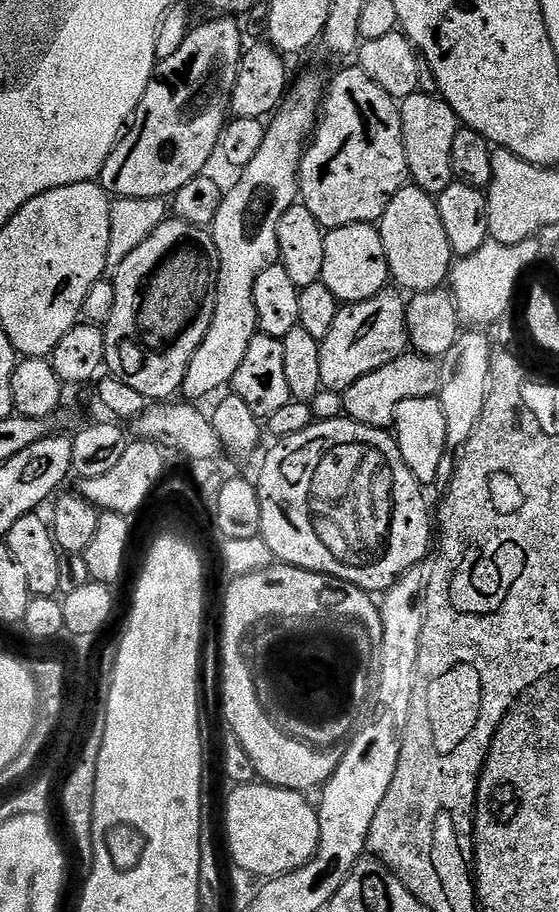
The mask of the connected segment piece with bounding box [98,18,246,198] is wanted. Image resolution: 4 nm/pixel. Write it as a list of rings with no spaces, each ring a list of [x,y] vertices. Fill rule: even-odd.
[[[212,18],[216,20],[208,20],[205,24],[200,24],[189,31],[182,46],[170,58],[159,61],[156,71],[152,73],[150,82],[146,86],[146,94],[142,94],[142,102],[138,106],[135,116],[132,117],[125,133],[121,136],[120,141],[116,144],[116,149],[110,154],[110,158],[106,162],[106,166],[100,172],[99,185],[105,192],[113,197],[119,198],[172,198],[175,197],[178,190],[182,190],[182,186],[186,186],[186,182],[190,182],[195,176],[201,175],[205,171],[204,168],[215,157],[218,152],[220,142],[220,133],[224,131],[226,121],[230,116],[232,107],[232,91],[236,85],[238,78],[238,70],[240,69],[240,57],[246,47],[245,41],[240,41],[240,28],[232,18]]]

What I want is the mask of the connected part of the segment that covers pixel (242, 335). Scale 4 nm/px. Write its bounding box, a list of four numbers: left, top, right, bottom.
[182,76,325,402]

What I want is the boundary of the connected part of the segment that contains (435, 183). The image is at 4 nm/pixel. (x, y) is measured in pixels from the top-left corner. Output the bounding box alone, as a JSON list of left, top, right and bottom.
[399,91,462,197]

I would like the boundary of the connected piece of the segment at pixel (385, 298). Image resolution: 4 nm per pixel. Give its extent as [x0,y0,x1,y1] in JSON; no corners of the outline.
[320,290,409,394]

